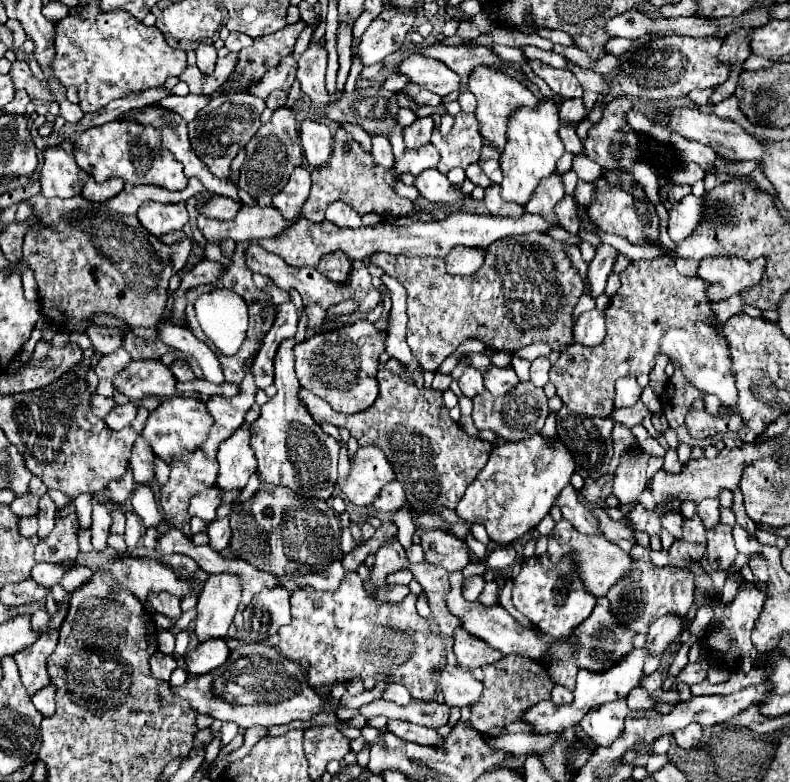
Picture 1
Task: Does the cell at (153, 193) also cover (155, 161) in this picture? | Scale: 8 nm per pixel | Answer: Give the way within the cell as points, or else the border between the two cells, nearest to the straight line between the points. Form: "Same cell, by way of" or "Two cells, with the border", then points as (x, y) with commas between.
Two cells, with the border (126, 183), (136, 185), (144, 184), (162, 186), (163, 188), (168, 188), (172, 191), (177, 191), (184, 190), (187, 187), (188, 177)

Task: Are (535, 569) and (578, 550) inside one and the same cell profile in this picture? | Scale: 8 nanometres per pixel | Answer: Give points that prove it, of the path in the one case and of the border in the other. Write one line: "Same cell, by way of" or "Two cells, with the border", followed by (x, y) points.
Two cells, with the border (547, 553), (549, 560), (552, 560), (554, 565), (560, 564), (567, 556), (571, 557), (575, 561), (577, 574), (580, 576), (586, 590)

